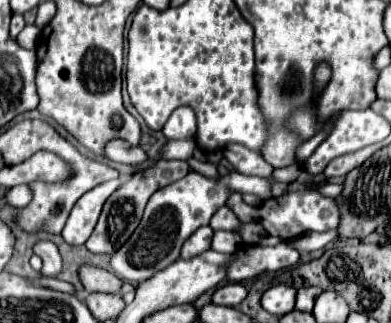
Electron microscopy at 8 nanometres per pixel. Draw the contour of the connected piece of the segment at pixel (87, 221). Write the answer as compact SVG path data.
M120 178L96 186L94 190L86 192L86 196L82 196L76 202L76 206L72 208L72 212L68 216L68 222L66 222L64 230L62 230L62 238L68 244L80 246L80 244L84 244L88 240L88 236L92 234L92 230L94 230L94 226L98 222L98 216L102 212L104 202L116 190L116 186L122 186Z

